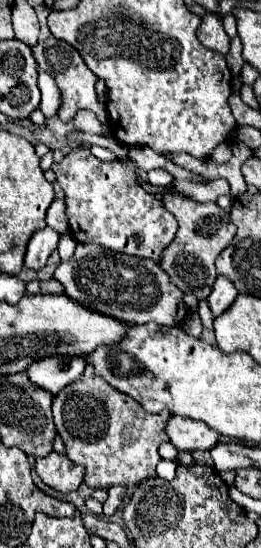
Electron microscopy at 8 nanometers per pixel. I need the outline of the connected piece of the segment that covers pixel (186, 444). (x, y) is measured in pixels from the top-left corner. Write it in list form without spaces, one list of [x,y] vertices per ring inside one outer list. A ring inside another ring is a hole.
[[[171,416],[165,432],[177,450],[209,450],[219,442],[219,434],[207,424],[185,416]]]

